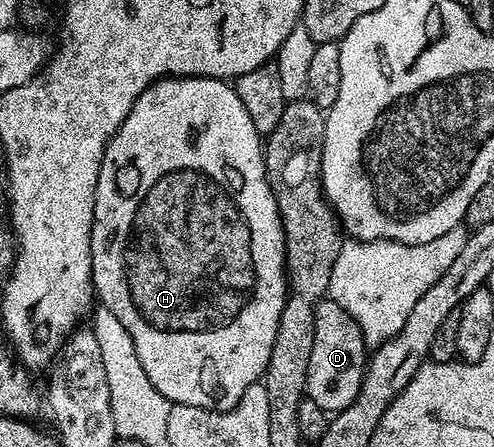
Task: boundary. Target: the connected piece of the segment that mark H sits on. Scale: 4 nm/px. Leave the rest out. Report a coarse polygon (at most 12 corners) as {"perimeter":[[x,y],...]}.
{"perimeter":[[236,88],[107,143],[96,298],[169,402],[264,378],[285,232]]}

